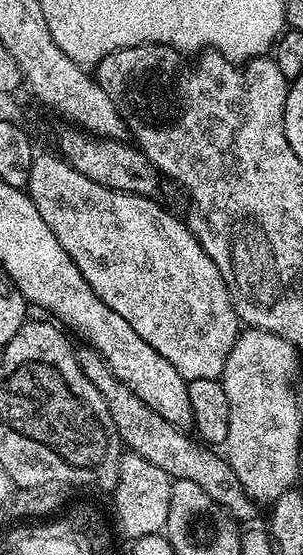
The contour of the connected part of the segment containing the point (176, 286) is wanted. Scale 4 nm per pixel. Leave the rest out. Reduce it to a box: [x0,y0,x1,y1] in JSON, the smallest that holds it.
[25,153,241,382]

